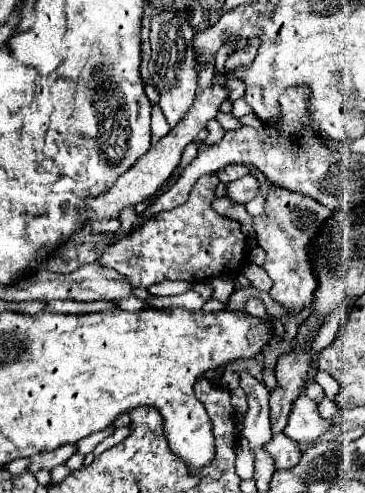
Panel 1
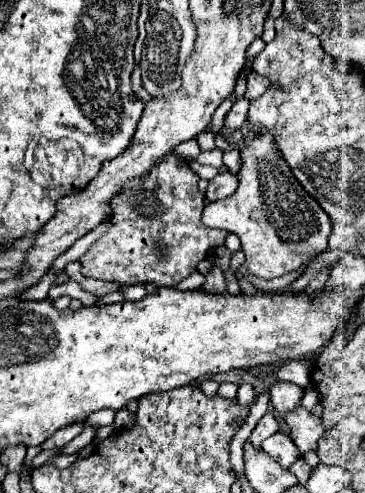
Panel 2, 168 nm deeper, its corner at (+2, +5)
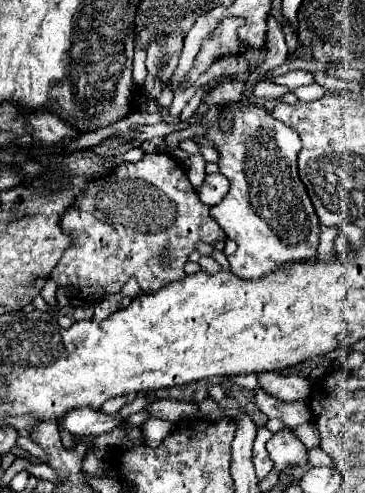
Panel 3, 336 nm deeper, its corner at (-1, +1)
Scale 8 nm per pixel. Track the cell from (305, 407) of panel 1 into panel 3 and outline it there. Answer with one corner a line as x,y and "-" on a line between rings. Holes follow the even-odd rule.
261,372
257,374
259,386
283,400
283,402
293,402
293,400
303,400
309,394
309,380
299,376
299,374
279,374
279,372

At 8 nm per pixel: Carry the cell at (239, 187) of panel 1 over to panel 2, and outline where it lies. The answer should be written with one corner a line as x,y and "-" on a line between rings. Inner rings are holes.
224,172
224,174
218,174
218,176
214,176
210,180
210,186
206,190
206,198
210,202
222,200
222,198
232,196
236,192
236,188
238,188
238,178
234,174
230,174
230,172

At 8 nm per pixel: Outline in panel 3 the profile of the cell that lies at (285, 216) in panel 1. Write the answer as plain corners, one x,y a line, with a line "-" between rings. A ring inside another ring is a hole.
249,102
245,106
239,106
239,104
219,106
219,118
215,124
205,126
203,138
215,146
219,154
219,160
217,160
219,172
231,184
229,194
211,208
211,216
227,234
227,238
237,242
237,252
227,258
231,272
239,278
261,278
263,274
271,272
281,264
311,260
313,256
317,256
319,218
297,174
297,154
301,150
299,134
291,126
283,124
281,120
275,120
269,108
259,106
257,102
-
227,116
231,116
231,130
223,130
223,120

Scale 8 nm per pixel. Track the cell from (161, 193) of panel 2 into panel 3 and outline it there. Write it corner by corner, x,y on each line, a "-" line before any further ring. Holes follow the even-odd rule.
147,152
139,162
123,164
107,176
91,180
85,190
79,192
79,198
73,200
71,208
63,212
61,228
73,242
49,278
55,280
59,288
75,288
83,300
99,300
103,294
117,294
131,278
137,280
141,294
153,294
187,276
183,268
199,240
209,244
227,240
225,232
209,216
209,206
199,202
197,192
187,180
185,168
165,152

